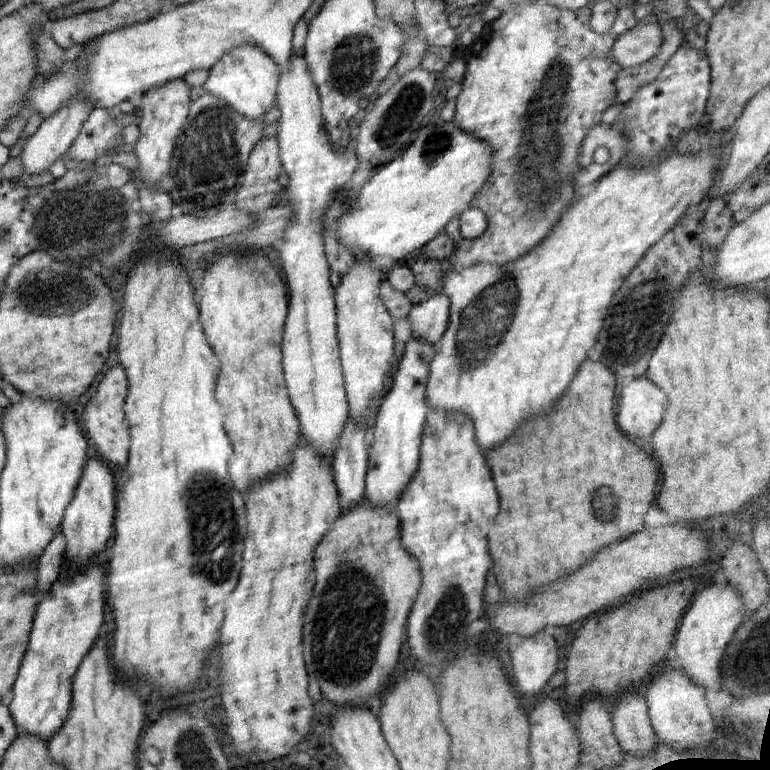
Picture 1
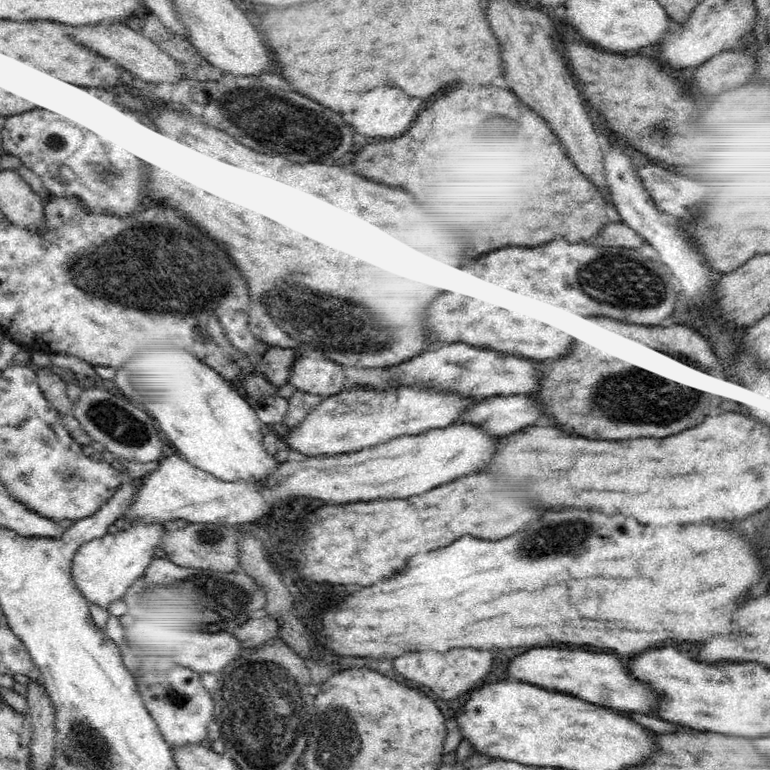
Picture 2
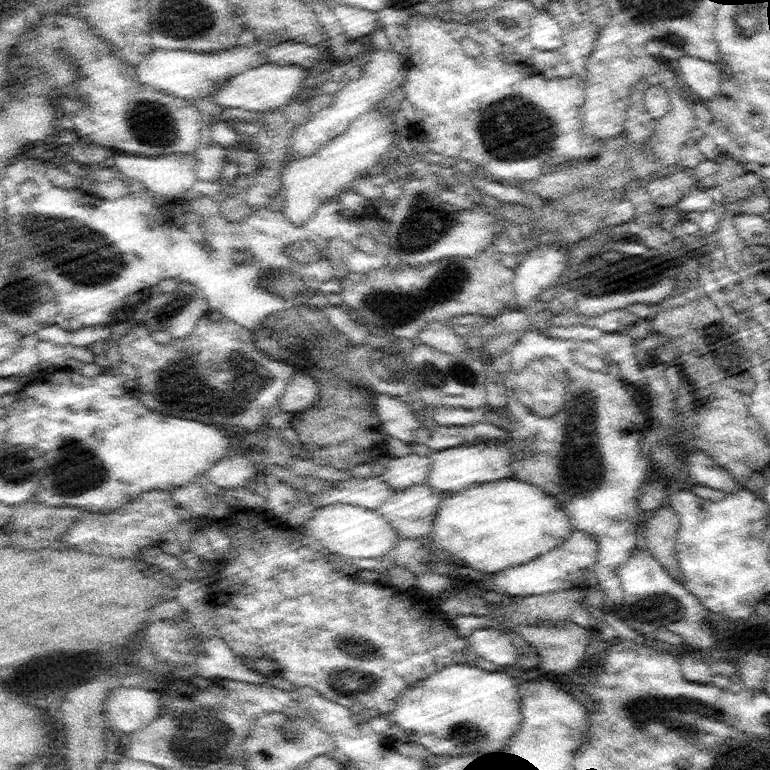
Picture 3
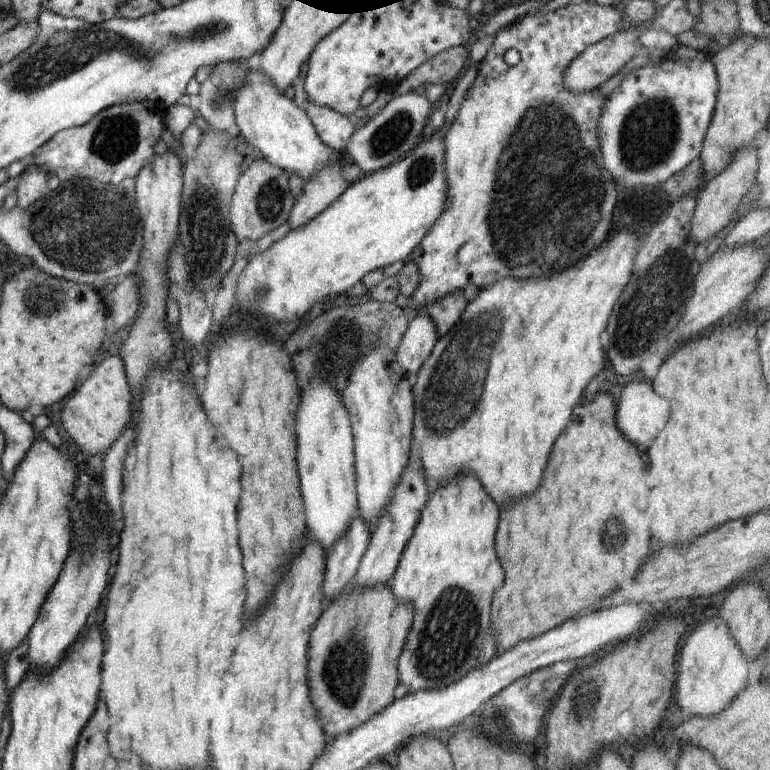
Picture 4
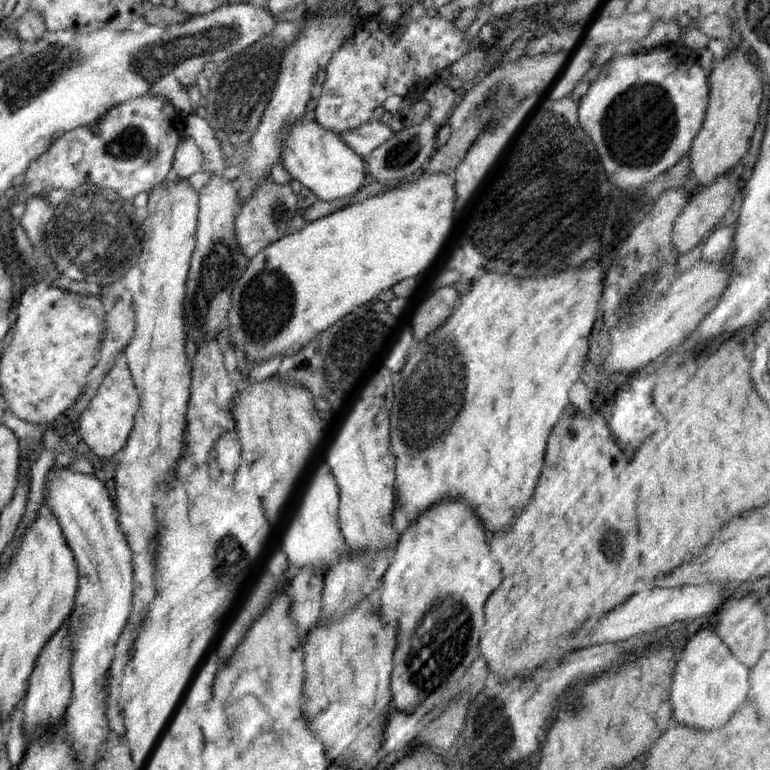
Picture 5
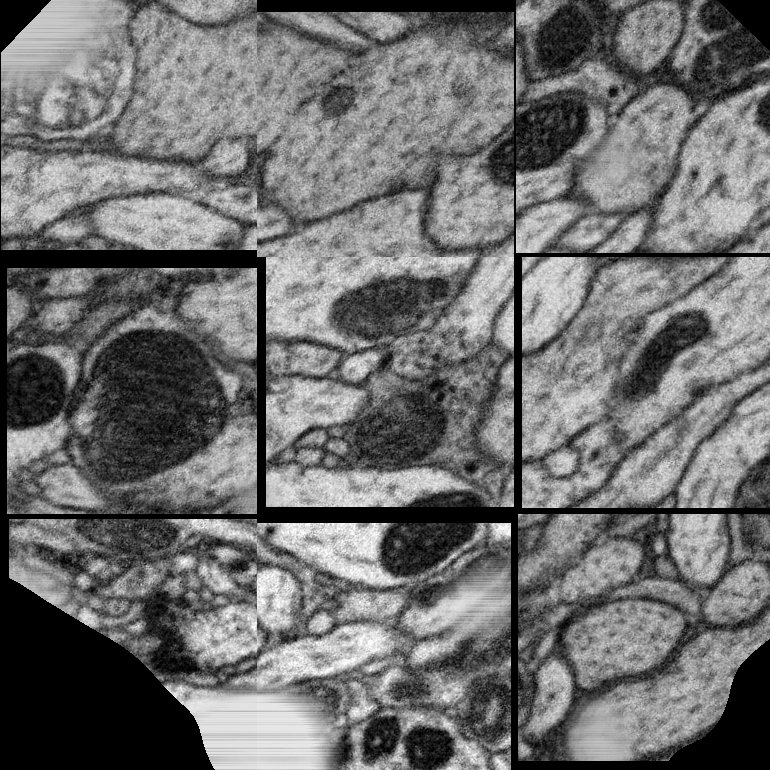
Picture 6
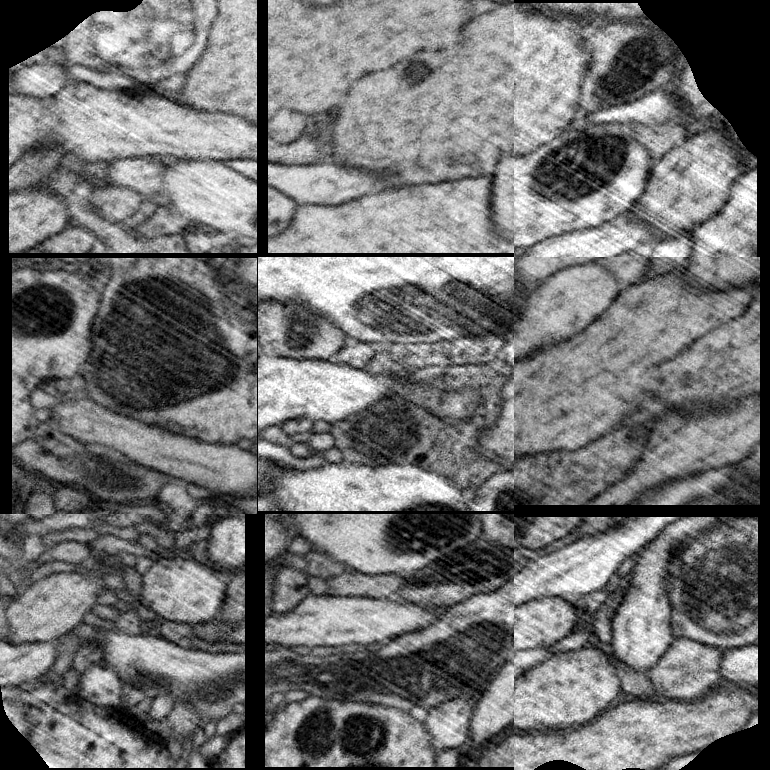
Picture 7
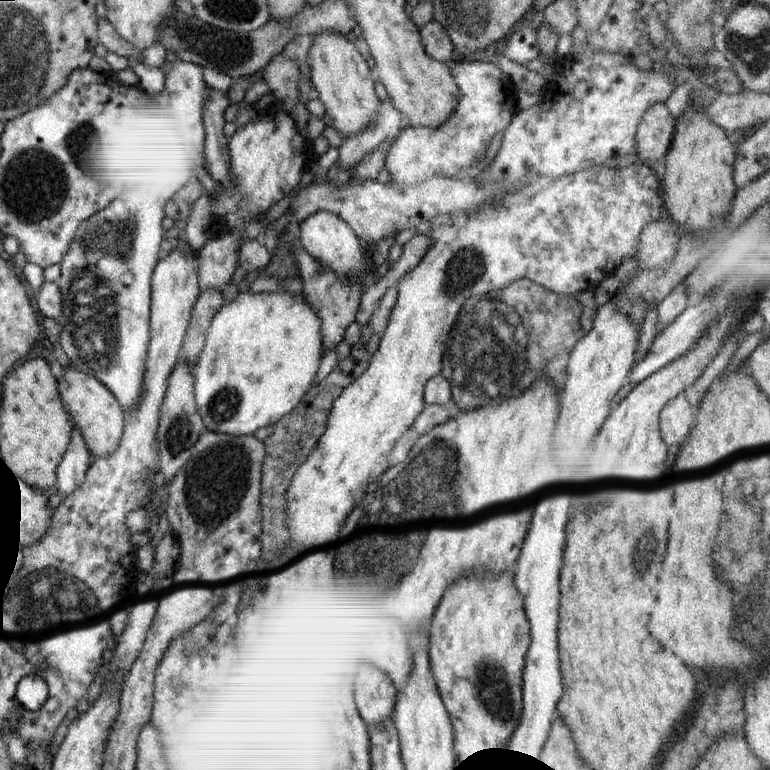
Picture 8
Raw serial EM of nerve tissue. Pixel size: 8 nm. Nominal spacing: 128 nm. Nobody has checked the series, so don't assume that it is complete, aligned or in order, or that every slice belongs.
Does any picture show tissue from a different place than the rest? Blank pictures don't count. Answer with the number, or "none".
3

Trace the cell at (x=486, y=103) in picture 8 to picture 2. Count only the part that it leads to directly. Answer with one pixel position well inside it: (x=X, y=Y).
(x=102, y=721)

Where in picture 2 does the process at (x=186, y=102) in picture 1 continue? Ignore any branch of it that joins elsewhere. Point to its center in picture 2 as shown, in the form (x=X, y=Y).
(x=206, y=653)

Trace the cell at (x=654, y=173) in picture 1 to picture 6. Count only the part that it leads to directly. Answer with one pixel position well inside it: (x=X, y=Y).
(x=359, y=271)

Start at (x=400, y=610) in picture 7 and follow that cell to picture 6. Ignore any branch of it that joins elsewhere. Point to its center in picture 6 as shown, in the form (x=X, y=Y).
(x=346, y=646)

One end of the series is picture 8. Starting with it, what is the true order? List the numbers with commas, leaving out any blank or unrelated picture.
8, 7, 6, 5, 4, 2, 1

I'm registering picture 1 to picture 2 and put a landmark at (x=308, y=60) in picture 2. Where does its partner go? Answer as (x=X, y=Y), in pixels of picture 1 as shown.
(x=707, y=343)

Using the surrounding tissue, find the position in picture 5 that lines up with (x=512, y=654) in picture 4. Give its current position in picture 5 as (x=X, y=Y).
(x=505, y=650)

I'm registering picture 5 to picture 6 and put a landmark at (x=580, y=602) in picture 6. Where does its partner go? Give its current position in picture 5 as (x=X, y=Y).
(x=103, y=361)

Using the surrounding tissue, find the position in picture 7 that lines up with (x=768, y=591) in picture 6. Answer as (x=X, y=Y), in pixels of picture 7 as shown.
(x=703, y=672)

